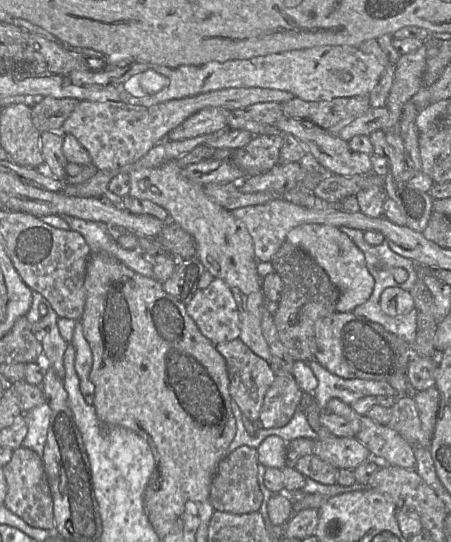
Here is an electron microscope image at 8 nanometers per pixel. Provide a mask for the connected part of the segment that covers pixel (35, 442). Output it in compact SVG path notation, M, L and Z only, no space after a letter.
M44 401L24 414L28 431L21 446L35 451L42 458L48 435L51 409Z

